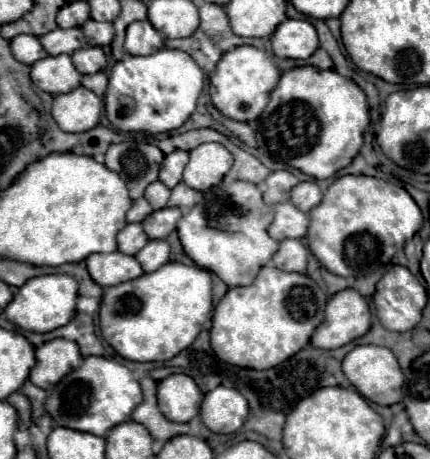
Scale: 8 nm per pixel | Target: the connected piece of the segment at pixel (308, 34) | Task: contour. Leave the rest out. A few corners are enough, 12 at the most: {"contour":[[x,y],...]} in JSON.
{"contour":[[287,18],[271,36],[279,58],[309,58],[317,32]]}

